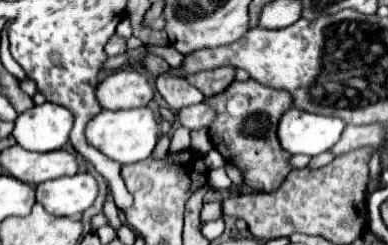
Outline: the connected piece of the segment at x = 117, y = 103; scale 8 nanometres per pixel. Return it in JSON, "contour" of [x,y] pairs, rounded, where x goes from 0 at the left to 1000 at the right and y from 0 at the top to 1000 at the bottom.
{"contour":[[[299,286],[258,335],[247,392],[258,433],[278,449],[361,441],[397,400],[397,359],[356,286]]]}

